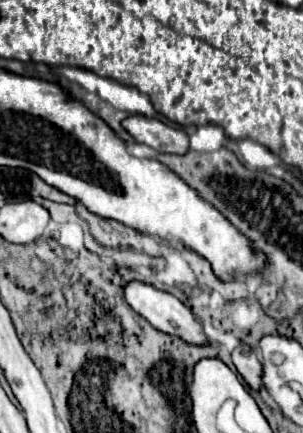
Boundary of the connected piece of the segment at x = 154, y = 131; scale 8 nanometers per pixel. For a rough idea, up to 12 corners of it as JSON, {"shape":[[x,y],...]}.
{"shape":[[129,116],[125,130],[163,154],[187,154],[189,136],[157,118]]}

